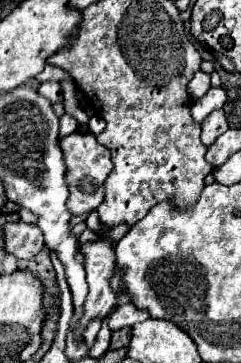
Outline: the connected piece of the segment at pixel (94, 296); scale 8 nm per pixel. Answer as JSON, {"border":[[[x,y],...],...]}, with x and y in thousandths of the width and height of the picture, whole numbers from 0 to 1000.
{"border":[[[419,623],[394,645],[411,661],[336,672],[328,694],[353,705],[353,744],[361,744],[361,782],[369,782],[369,810],[361,810],[361,865],[344,871],[344,887],[328,887],[328,920],[344,920],[361,887],[394,871],[436,876],[477,843],[502,843],[539,832],[535,815],[510,810],[485,815],[461,793],[461,760],[469,760],[469,733],[477,733],[477,700],[469,700],[469,672],[436,656],[452,623]]]}

